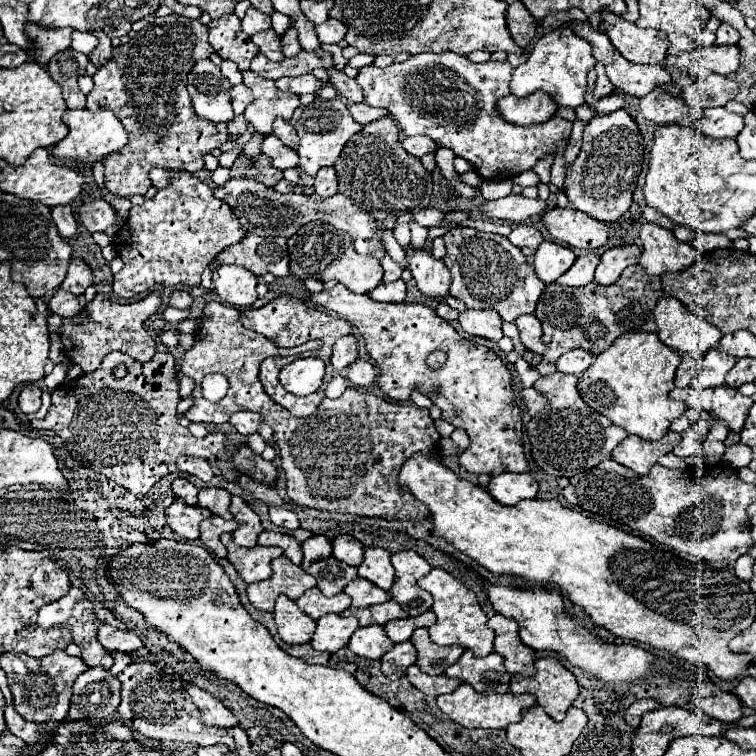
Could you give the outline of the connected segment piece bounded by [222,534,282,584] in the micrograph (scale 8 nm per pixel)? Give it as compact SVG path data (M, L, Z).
M232 534L222 536L222 544L228 550L228 560L236 568L236 572L242 576L244 582L260 582L268 580L272 576L270 562L278 556L282 556L282 550L276 546L254 546L254 548L240 548L234 544Z

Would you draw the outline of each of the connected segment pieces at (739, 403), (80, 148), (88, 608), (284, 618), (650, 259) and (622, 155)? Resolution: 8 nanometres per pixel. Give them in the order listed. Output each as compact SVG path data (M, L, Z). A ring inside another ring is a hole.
M722 384L696 392L694 406L702 406L702 410L708 412L712 418L722 420L730 432L740 434L752 406L752 398L742 396L736 388Z
M88 108L66 110L64 112L64 124L68 126L70 132L62 142L58 142L52 148L52 156L56 156L56 158L70 158L70 160L94 166L98 160L104 160L108 154L118 152L128 140L126 132L124 132L124 126L108 110L98 110L98 112L90 112Z
M74 586L70 588L70 592L68 592L62 600L58 600L56 604L44 606L44 608L40 608L40 612L38 612L38 624L40 624L42 628L56 626L56 624L68 624L68 628L72 630L74 642L82 648L82 660L84 660L90 668L102 666L104 670L110 670L112 664L114 664L114 658L112 658L110 652L104 650L102 644L98 642L98 636L96 636L98 624L96 624L96 622L98 622L98 618L96 618L96 614L94 614L94 604L88 600L88 596L86 596L80 588L74 588Z
M278 596L274 620L278 626L278 634L286 644L306 644L312 640L312 634L316 630L316 622L300 612L296 602L288 596Z
M644 224L640 228L640 240L642 254L638 258L638 264L650 276L660 276L664 272L682 272L700 258L692 242L676 240L672 230L666 230L658 224Z
M616 110L606 116L594 116L584 130L584 144L574 164L568 166L564 192L572 206L596 220L614 222L632 204L638 174L642 170L644 142L636 122L626 110Z

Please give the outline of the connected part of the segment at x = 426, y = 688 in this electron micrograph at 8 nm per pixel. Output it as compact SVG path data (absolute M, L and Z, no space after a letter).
M410 666L406 670L406 676L408 676L408 680L412 682L414 688L418 688L424 694L432 694L432 696L454 692L462 684L458 678L448 678L444 674L440 674L440 676L428 676L428 674L420 672L420 668L416 668L416 666Z

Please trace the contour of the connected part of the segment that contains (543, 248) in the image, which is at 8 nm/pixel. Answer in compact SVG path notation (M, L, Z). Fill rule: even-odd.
M544 240L534 254L534 272L544 284L556 282L576 262L576 254L560 244Z

